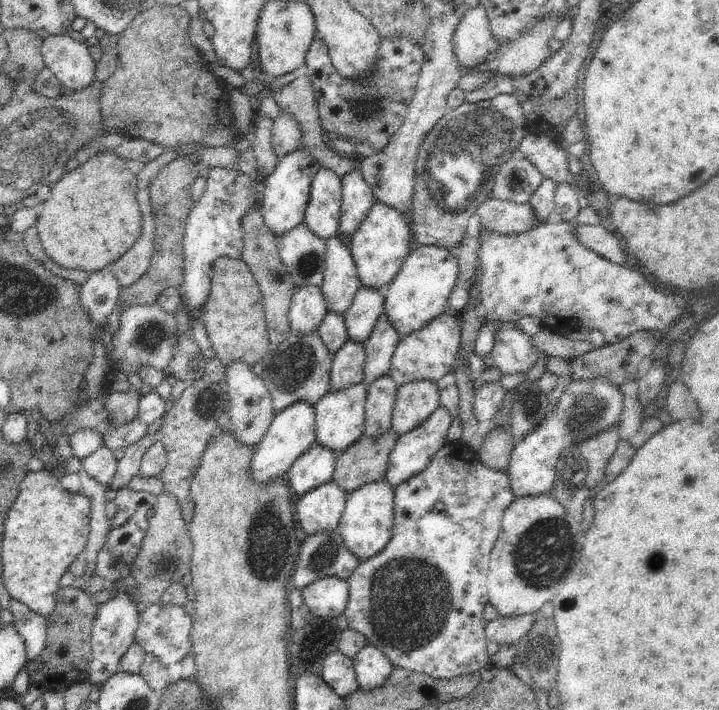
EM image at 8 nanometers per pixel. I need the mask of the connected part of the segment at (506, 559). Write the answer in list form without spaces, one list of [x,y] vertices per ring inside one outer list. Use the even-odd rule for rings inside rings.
[[[547,491],[540,496],[522,496],[508,506],[501,524],[500,535],[490,554],[487,575],[488,603],[498,611],[499,616],[521,616],[539,612],[551,602],[560,590],[560,580],[566,570],[576,562],[578,549],[576,532],[571,529],[568,514],[558,500],[554,491]]]

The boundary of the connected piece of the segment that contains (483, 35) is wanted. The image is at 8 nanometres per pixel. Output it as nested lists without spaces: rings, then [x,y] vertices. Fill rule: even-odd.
[[[479,4],[461,18],[455,32],[455,55],[462,68],[476,69],[485,63],[492,52],[493,40],[486,9]]]

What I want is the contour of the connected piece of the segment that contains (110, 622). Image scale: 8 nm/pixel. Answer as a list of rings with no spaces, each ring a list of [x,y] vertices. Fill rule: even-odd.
[[[124,590],[117,593],[104,604],[97,606],[97,612],[93,621],[91,633],[91,654],[92,660],[89,664],[89,680],[91,684],[97,686],[104,684],[114,673],[124,653],[135,641],[135,633],[138,631],[141,612],[137,602]]]

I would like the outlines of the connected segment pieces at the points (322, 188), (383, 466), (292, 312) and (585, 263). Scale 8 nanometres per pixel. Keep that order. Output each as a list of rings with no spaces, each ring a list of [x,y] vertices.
[[[321,167],[310,186],[304,224],[322,239],[337,236],[341,218],[342,180],[334,170]]]
[[[388,430],[376,438],[358,438],[348,450],[337,458],[333,480],[349,494],[362,488],[364,484],[385,478],[390,462],[390,454],[400,436]]]
[[[302,286],[292,297],[288,318],[292,334],[318,331],[328,313],[320,286]]]
[[[563,221],[558,224],[548,224],[542,223],[539,226],[534,226],[531,230],[521,234],[510,234],[510,235],[498,235],[497,233],[485,233],[480,235],[480,244],[481,248],[479,251],[479,266],[482,269],[482,280],[479,282],[476,291],[479,291],[482,295],[481,308],[484,311],[484,314],[488,317],[489,321],[500,321],[500,320],[510,320],[510,321],[519,321],[525,316],[536,316],[539,318],[543,327],[556,328],[558,324],[566,322],[566,320],[578,320],[578,326],[585,329],[599,330],[606,339],[606,343],[612,345],[613,343],[618,343],[624,340],[626,336],[631,336],[636,332],[642,330],[650,331],[670,331],[672,330],[675,333],[673,325],[674,322],[682,316],[684,309],[686,309],[686,300],[687,296],[682,294],[664,294],[662,289],[659,290],[658,286],[654,285],[653,282],[648,282],[644,274],[631,270],[626,265],[620,265],[617,263],[612,263],[611,261],[605,260],[602,256],[596,254],[592,250],[584,248],[580,245],[578,239],[575,238],[573,234],[573,226],[568,221]]]

